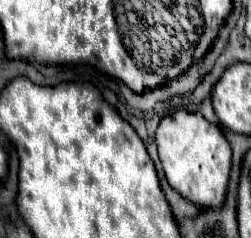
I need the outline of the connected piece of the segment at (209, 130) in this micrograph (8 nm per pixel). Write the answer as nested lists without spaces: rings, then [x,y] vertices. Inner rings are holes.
[[[179,110],[165,116],[157,128],[157,148],[167,180],[183,198],[195,202],[199,208],[219,208],[227,196],[227,182],[231,174],[231,146],[221,128],[207,122],[199,112]]]

